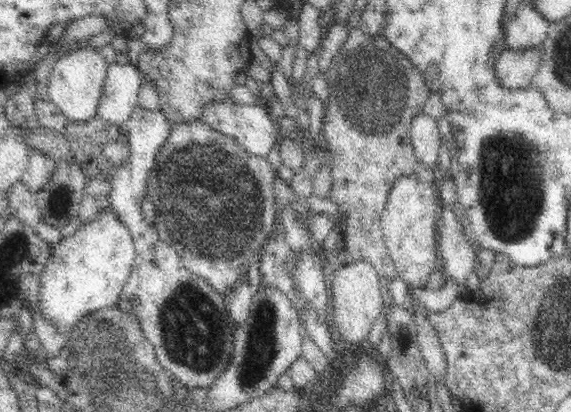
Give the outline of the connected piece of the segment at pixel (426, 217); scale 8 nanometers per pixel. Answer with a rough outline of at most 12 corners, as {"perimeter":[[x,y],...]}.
{"perimeter":[[399,177],[381,224],[397,277],[426,289],[442,269],[439,196]]}

